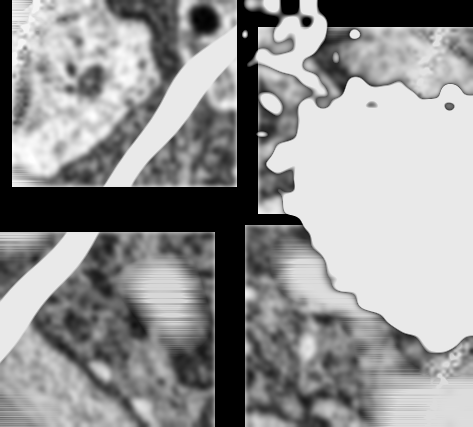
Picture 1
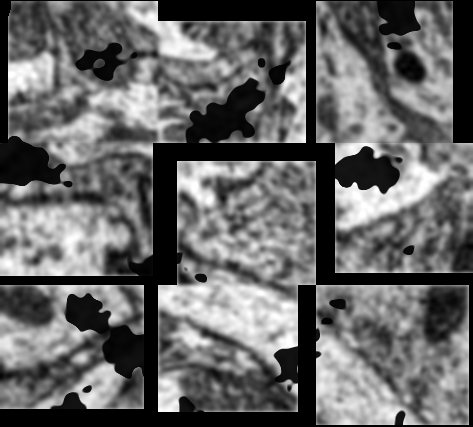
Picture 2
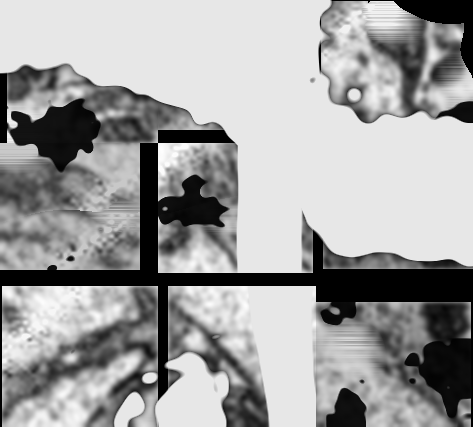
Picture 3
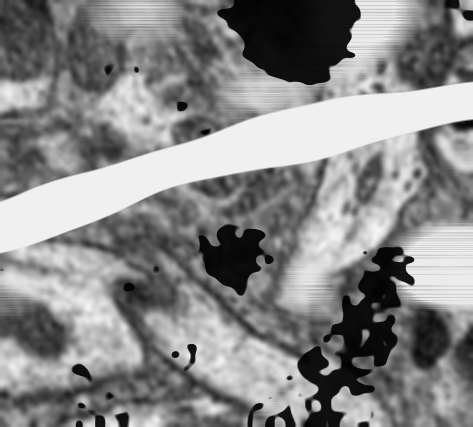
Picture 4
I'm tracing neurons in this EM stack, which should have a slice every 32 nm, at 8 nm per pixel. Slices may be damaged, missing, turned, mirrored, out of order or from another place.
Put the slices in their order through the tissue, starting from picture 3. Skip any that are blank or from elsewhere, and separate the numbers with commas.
3, 2, 4, 1

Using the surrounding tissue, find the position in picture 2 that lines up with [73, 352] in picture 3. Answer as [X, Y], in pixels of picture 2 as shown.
[85, 354]

